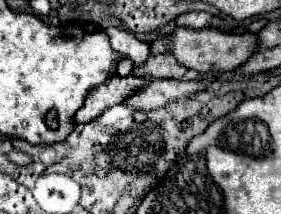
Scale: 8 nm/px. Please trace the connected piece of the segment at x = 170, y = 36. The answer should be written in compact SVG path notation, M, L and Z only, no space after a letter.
M175 27L173 33L167 33L153 41L151 51L153 53L171 53L175 59L185 65L187 69L193 69L201 75L217 75L237 69L259 49L259 41L255 33L223 33L219 29L191 29L191 27Z

